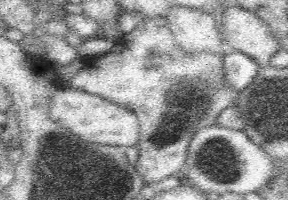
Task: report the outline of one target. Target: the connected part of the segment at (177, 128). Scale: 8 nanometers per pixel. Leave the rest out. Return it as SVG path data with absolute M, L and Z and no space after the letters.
M164 17L146 19L139 23L129 33L124 33L117 48L107 52L86 64L79 65L77 72L66 84L88 93L96 93L112 103L124 105L138 115L140 121L140 159L135 162L135 169L147 184L150 181L160 181L178 169L183 169L189 151L191 139L196 129L204 125L214 125L220 112L229 105L236 103L239 91L226 83L222 53L210 53L208 50L188 52L180 49L174 41L174 35L166 27Z

